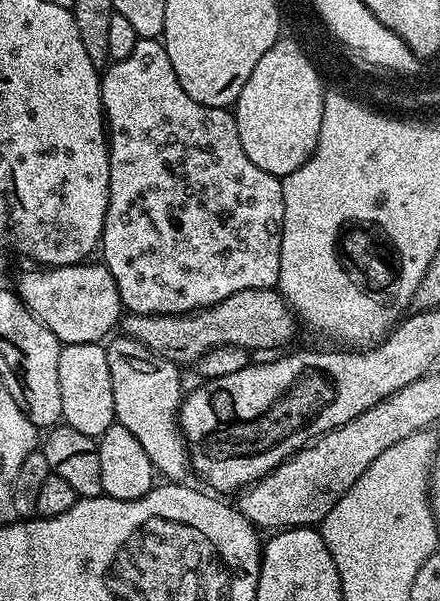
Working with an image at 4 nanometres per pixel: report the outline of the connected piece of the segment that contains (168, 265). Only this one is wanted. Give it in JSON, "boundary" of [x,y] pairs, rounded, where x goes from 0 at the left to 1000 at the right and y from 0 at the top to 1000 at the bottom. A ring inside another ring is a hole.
{"boundary":[[[316,63],[309,77],[300,77],[300,90],[291,90],[291,97],[280,100],[257,101],[230,121],[227,131],[232,135],[232,183],[245,215],[245,238],[250,243],[250,334],[245,336],[245,349],[236,363],[236,383],[232,384],[227,401],[227,433],[230,438],[239,439],[264,469],[264,483],[277,498],[280,514],[289,521],[318,526],[405,526],[411,519],[441,519],[450,512],[482,509],[509,496],[518,496],[518,489],[536,489],[536,483],[623,479],[636,463],[636,403],[641,401],[641,378],[645,376],[645,316],[641,314],[641,300],[634,295],[609,290],[600,283],[591,283],[591,276],[582,276],[582,270],[573,270],[573,263],[564,263],[564,256],[555,256],[555,243],[545,236],[545,216],[530,185],[509,180],[475,180],[436,163],[427,163],[427,156],[418,156],[418,143],[409,143],[409,136],[391,116],[391,97],[382,97],[377,75],[368,72],[366,65],[327,67]]]}

